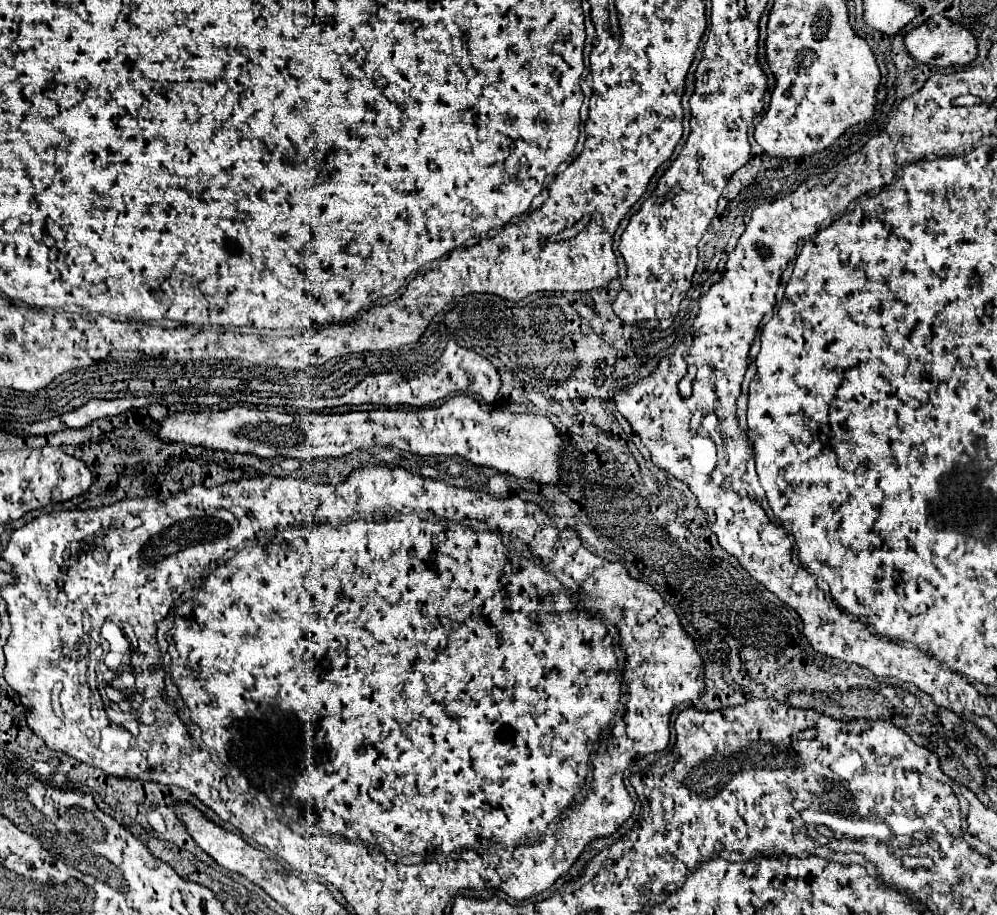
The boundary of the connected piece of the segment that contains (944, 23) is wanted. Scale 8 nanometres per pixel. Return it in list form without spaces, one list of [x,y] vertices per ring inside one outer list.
[[[933,15],[925,23],[921,23],[919,27],[911,29],[903,37],[903,43],[905,43],[909,55],[915,61],[919,61],[923,65],[931,65],[931,67],[967,65],[977,57],[977,41],[975,41],[975,37],[971,37],[971,33],[965,27],[945,19],[943,15]]]

